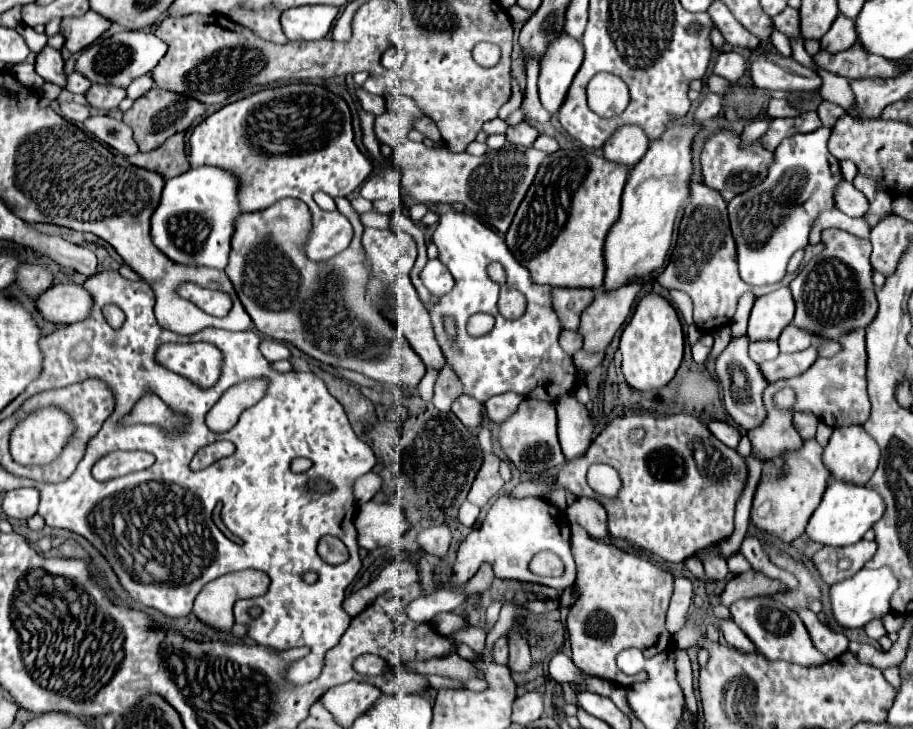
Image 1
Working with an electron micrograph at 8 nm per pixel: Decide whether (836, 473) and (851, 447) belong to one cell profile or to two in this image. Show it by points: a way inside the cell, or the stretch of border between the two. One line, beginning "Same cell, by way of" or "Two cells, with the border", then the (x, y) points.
Same cell, by way of (841, 460)

